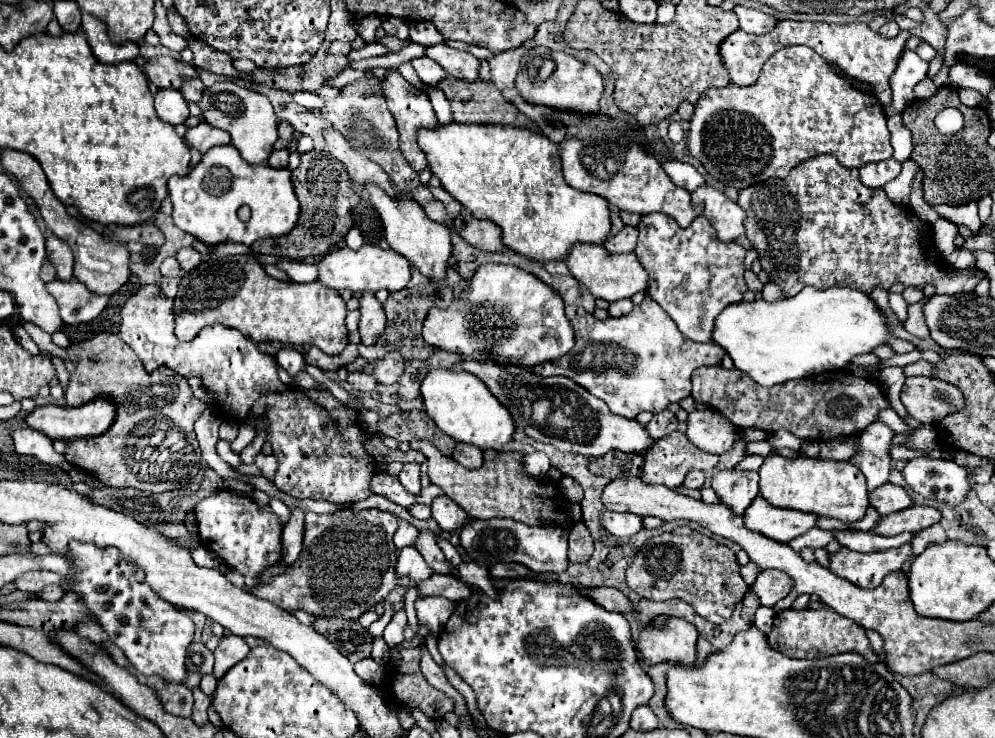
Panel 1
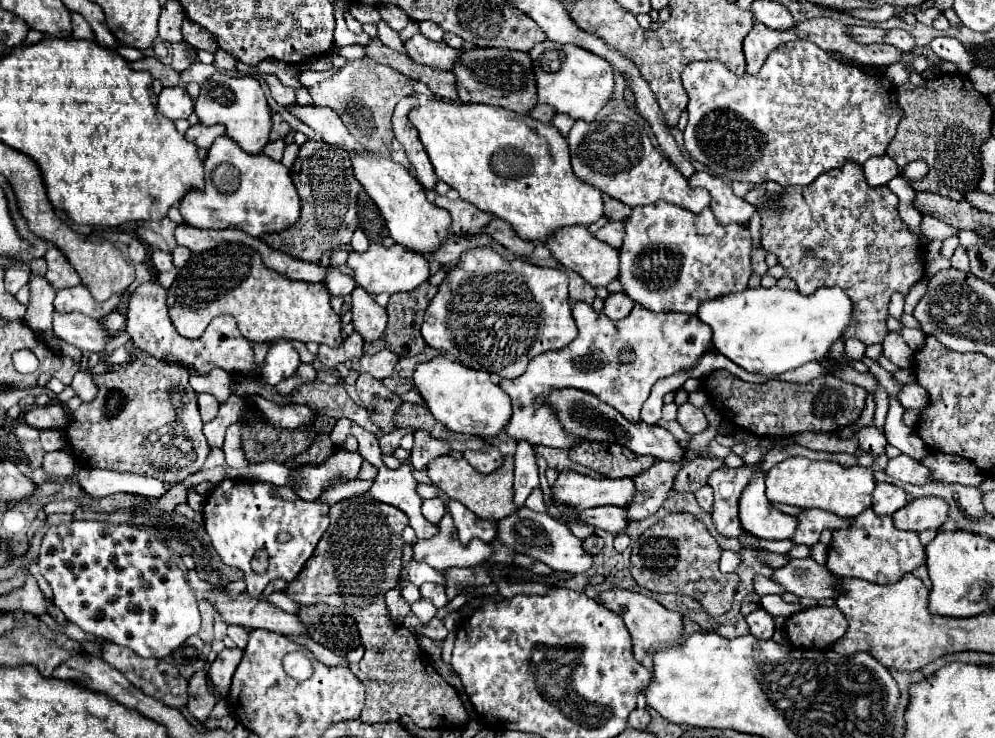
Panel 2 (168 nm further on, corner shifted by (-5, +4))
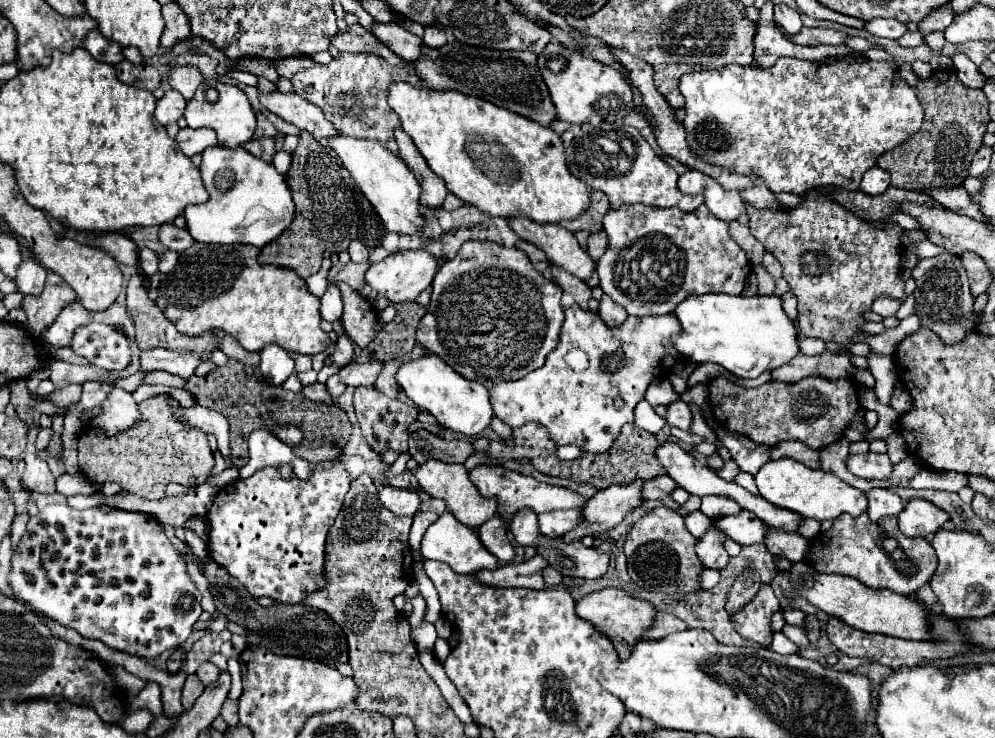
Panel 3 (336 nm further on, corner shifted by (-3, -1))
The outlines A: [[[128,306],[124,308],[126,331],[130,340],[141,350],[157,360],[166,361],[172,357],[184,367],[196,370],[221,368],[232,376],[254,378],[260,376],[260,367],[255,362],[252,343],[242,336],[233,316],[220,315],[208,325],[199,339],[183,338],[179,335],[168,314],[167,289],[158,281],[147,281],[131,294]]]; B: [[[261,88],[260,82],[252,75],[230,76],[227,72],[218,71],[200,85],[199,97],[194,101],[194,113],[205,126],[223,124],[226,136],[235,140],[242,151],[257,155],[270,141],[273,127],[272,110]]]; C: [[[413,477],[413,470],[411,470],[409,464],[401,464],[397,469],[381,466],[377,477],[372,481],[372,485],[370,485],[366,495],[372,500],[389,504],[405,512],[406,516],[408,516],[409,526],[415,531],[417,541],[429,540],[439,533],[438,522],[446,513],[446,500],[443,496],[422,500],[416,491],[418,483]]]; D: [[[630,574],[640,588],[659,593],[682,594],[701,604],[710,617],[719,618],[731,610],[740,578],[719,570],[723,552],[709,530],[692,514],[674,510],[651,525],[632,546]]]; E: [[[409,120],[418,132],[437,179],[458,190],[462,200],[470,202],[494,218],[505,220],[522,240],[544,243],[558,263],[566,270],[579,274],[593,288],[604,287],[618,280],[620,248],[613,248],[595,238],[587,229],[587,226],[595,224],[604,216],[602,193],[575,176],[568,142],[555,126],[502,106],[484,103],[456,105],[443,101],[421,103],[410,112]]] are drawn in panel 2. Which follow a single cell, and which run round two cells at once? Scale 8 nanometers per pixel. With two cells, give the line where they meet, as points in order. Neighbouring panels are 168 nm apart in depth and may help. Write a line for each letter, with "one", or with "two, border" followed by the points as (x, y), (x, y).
A: one
B: one
C: two, border (423, 500), (420, 511), (427, 519), (437, 524)
D: one
E: two, border (586, 227), (566, 226), (563, 229), (557, 230), (544, 243)

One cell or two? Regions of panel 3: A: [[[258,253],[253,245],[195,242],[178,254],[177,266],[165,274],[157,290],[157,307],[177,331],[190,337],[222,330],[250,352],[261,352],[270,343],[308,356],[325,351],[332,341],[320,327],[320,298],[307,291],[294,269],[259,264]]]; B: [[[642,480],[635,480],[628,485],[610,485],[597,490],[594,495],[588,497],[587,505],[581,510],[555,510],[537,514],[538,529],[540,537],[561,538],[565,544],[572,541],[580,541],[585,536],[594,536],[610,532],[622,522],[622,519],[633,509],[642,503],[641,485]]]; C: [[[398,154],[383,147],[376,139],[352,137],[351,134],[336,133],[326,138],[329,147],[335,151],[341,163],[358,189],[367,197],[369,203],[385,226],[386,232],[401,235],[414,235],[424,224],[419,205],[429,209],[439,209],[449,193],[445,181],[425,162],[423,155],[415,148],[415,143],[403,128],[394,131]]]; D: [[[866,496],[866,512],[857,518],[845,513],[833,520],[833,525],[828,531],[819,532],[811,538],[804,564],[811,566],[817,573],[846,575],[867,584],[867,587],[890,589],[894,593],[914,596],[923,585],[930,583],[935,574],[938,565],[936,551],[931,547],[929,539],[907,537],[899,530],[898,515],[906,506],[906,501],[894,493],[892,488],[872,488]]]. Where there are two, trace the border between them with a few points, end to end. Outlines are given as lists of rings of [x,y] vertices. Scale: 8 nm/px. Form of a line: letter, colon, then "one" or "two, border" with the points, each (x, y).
A: one
B: two, border (580, 510), (579, 520), (560, 537)
C: two, border (398, 153), (398, 156), (420, 186), (419, 204)
D: two, border (866, 511), (866, 515), (873, 522), (886, 515), (897, 516)

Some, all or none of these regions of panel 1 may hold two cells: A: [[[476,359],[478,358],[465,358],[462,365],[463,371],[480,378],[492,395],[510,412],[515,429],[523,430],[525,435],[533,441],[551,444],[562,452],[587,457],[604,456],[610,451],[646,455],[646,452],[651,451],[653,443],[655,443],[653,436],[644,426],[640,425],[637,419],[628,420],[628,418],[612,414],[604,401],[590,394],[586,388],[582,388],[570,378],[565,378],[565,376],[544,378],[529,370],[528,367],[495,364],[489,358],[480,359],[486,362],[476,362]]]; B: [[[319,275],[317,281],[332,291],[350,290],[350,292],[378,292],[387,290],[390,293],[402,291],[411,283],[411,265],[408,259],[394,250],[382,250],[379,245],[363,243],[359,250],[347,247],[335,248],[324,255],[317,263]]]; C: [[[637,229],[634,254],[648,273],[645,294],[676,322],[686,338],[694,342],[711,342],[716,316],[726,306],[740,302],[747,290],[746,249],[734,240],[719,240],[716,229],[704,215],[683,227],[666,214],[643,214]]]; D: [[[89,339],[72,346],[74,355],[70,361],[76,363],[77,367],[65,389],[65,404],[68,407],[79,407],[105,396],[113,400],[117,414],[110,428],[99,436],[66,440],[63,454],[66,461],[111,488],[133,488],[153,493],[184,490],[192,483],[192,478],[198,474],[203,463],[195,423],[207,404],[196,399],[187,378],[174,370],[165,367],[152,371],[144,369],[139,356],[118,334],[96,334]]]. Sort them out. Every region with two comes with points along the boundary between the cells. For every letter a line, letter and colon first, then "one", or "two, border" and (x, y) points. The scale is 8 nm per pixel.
A: one
B: one
C: one
D: one

